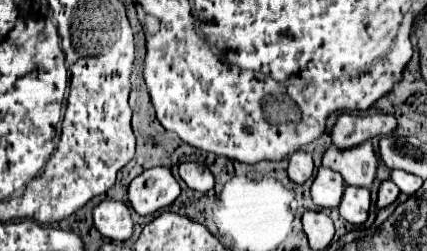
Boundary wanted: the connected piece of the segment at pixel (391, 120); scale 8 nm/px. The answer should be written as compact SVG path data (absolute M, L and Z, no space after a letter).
M339 115L333 127L333 145L341 149L351 149L359 143L365 143L373 137L391 135L397 129L397 119L393 115Z

